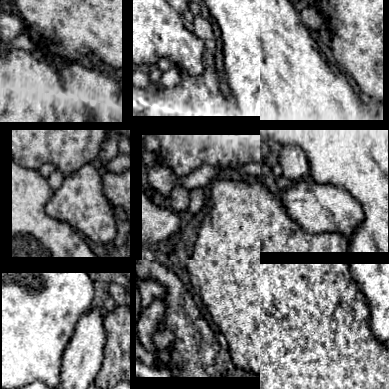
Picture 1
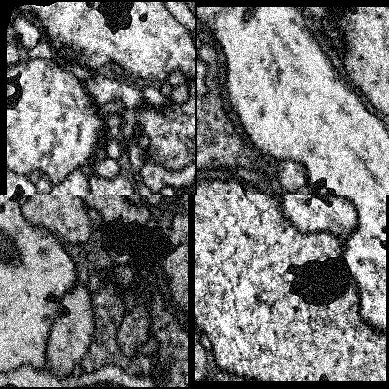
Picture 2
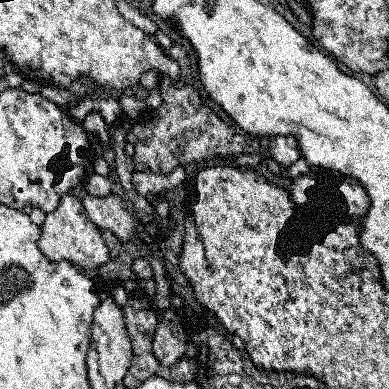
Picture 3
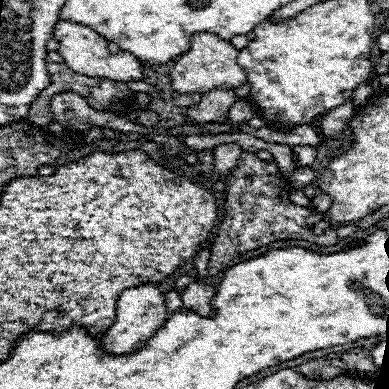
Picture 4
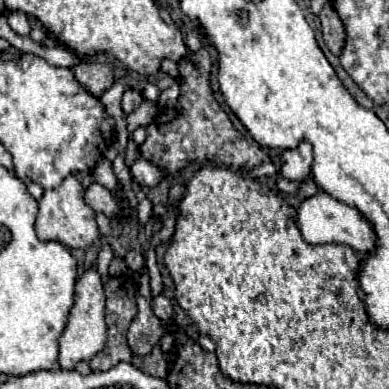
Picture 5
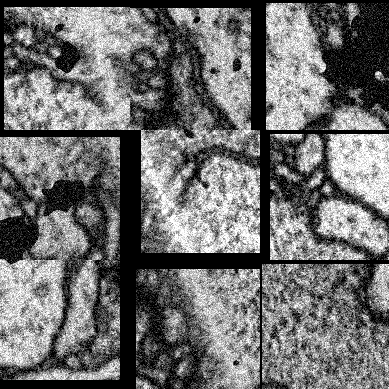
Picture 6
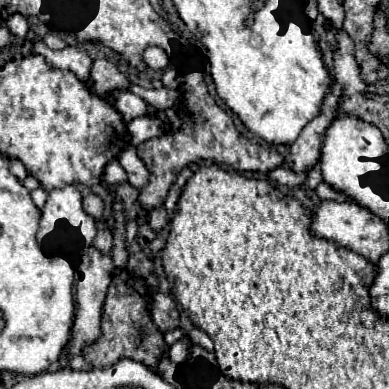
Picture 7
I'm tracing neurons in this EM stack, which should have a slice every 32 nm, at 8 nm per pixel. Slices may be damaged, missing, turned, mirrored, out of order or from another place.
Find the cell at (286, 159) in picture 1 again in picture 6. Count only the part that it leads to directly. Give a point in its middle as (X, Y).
(311, 154)

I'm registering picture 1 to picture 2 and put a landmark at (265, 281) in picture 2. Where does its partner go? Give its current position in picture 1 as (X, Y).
(275, 294)

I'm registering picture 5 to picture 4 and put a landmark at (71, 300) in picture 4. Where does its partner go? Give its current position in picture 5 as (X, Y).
(327, 288)

